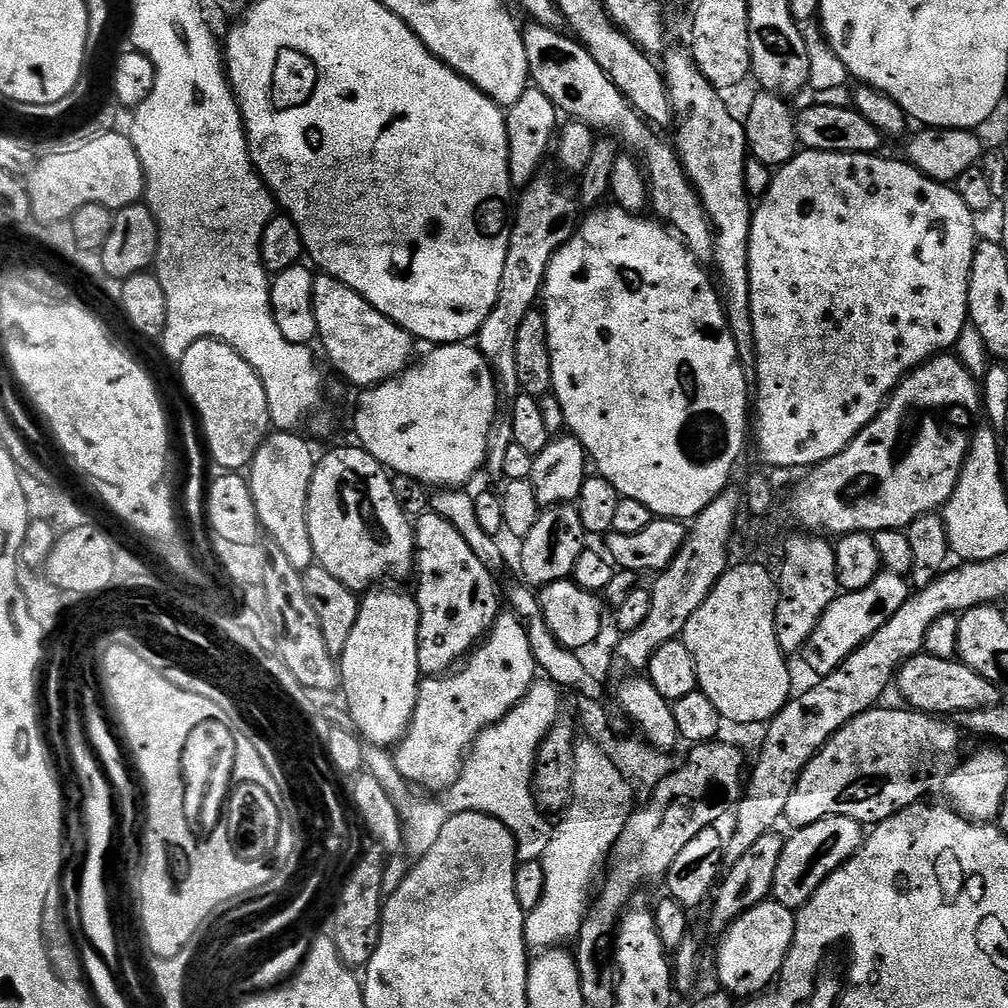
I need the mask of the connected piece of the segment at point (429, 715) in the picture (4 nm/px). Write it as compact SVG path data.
M501 611L487 636L472 649L459 667L439 678L421 679L412 721L408 723L404 739L394 748L398 774L402 774L402 778L408 781L409 785L428 794L448 789L455 782L456 773L459 772L468 749L476 741L476 735L483 728L498 723L530 691L537 676L536 659L530 650L530 638L526 638L523 624L512 611Z

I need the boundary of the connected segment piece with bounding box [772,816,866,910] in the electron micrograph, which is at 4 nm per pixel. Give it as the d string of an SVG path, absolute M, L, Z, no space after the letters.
M827 816L791 833L774 878L772 896L782 906L799 910L812 898L828 876L848 863L866 843L866 828L845 816Z

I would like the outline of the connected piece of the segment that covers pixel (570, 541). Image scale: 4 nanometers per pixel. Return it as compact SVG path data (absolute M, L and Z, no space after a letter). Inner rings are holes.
M556 504L553 508L543 509L538 522L534 522L534 530L522 537L521 544L524 544L520 548L523 583L539 590L547 584L569 579L574 562L578 562L578 554L586 547L586 533L578 510L572 504Z

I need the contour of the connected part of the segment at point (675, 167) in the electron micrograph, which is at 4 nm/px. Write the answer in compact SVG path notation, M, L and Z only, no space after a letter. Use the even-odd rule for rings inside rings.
M532 22L529 25L529 28L523 29L523 34L531 83L538 90L542 90L542 94L546 94L546 98L550 98L550 102L554 102L556 109L565 117L581 120L593 130L599 130L622 144L624 140L625 146L628 147L625 149L639 153L648 177L651 211L656 211L657 213L653 213L663 223L683 236L684 245L697 260L711 261L714 235L712 223L704 213L700 195L696 193L696 188L689 182L684 167L680 165L680 157L677 156L675 147L669 141L667 144L655 136L657 133L653 125L628 103L618 86L610 82L602 66L594 62L588 49L579 40L571 35L563 36L562 33L556 32L560 30L547 24Z

